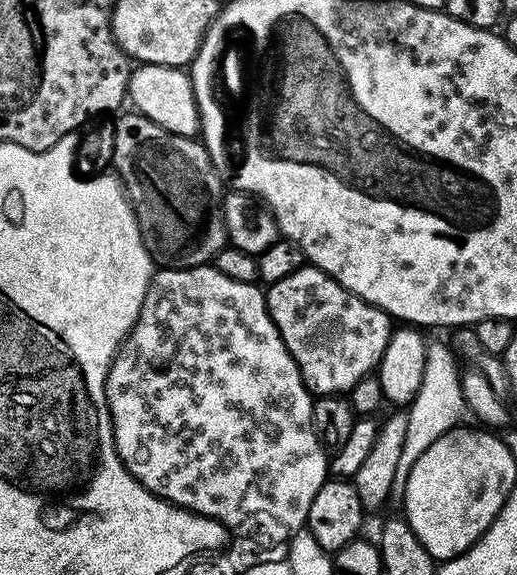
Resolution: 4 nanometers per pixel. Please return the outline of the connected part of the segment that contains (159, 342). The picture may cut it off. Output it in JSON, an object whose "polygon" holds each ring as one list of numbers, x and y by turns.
{"polygon":[[213,264,192,266,186,270,161,268,154,273,153,279,157,282,157,289,145,293,133,330,125,337,113,357,113,363,109,365,105,395,113,421,113,443,117,454,131,476,140,480,157,497,165,498,193,514,214,518,231,532,242,530,242,535,255,536,259,543,273,548,280,547,306,529,311,500,315,500,315,492,319,492,319,488,327,480,331,466,327,461,327,451,315,436,311,424,314,395,306,388,291,352,287,352,287,344,283,344,279,336,279,328,271,320,265,303,266,291,252,282,231,280,231,276,223,276,223,272,219,272]]}

